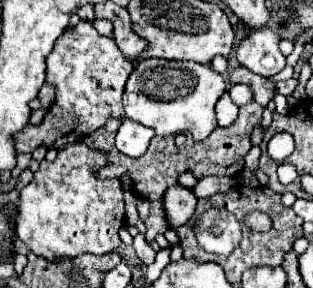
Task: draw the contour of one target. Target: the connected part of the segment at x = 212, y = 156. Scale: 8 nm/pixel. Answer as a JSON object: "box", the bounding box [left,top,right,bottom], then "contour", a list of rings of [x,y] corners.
{"box":[83,102,263,202],"contour":[[[257,102],[241,106],[239,118],[233,122],[231,128],[217,126],[211,132],[211,136],[199,144],[195,144],[187,138],[187,142],[183,146],[175,146],[173,138],[155,136],[151,140],[151,152],[145,152],[141,158],[127,158],[125,154],[119,154],[119,150],[115,148],[115,134],[117,134],[121,120],[109,120],[95,134],[89,134],[87,138],[83,138],[83,142],[91,150],[101,150],[107,154],[105,170],[103,168],[97,170],[99,178],[121,178],[121,176],[129,174],[135,192],[143,200],[153,202],[153,200],[159,200],[165,194],[165,190],[169,186],[173,186],[177,182],[179,174],[183,174],[183,172],[191,172],[197,180],[201,180],[205,176],[231,176],[231,178],[237,176],[243,170],[243,164],[245,164],[243,160],[251,148],[251,132],[261,122],[261,114],[263,114],[263,106],[259,106]]]}

